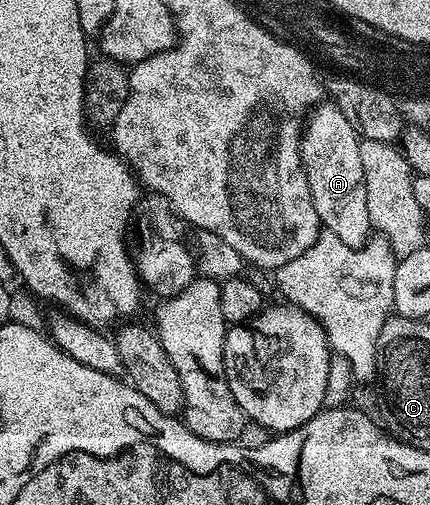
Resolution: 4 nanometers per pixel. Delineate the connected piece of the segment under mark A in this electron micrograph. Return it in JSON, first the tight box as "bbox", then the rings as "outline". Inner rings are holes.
{"bbox":[300,100,370,248],"outline":[[[324,100],[309,111],[306,131],[301,137],[300,157],[310,184],[314,210],[321,225],[340,238],[346,246],[363,248],[370,238],[364,168],[360,158],[361,137],[336,104]]]}

